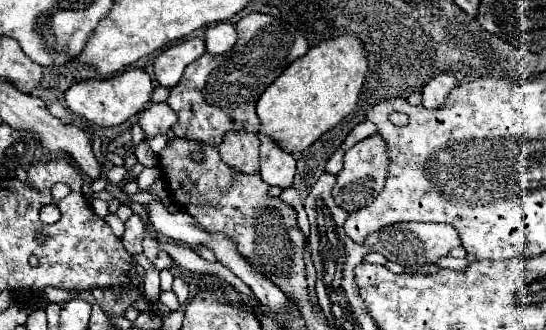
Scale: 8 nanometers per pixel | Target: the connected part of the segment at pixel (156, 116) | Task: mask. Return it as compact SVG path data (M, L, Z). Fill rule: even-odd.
M162 102L162 104L150 104L146 110L142 110L138 124L148 140L158 134L166 134L174 122L176 122L174 110L166 102Z

